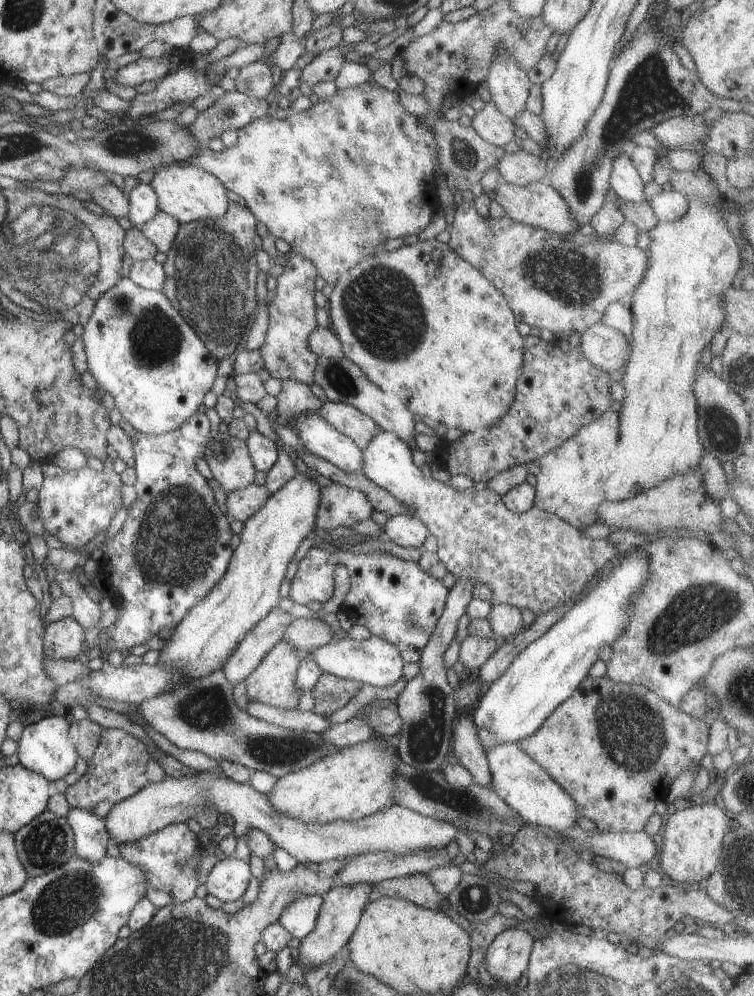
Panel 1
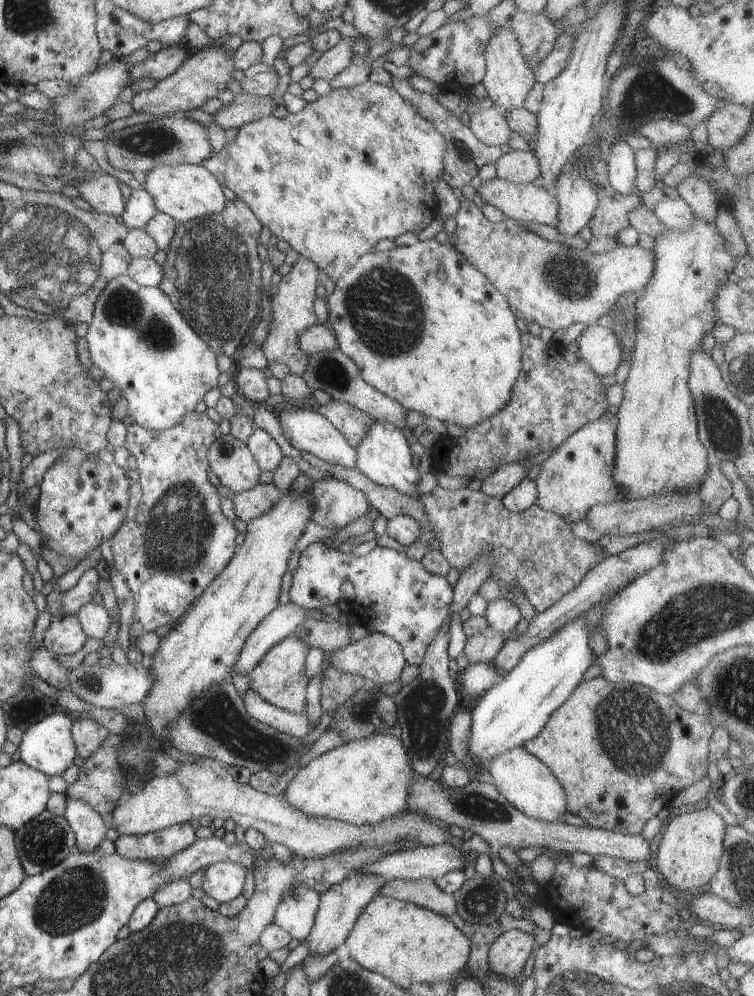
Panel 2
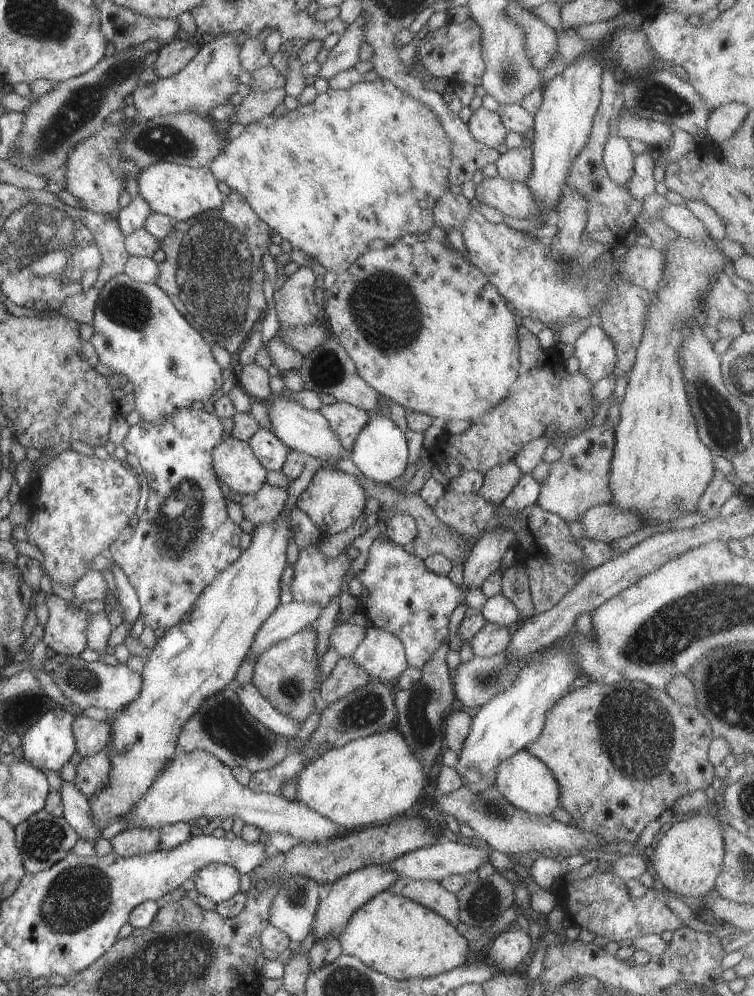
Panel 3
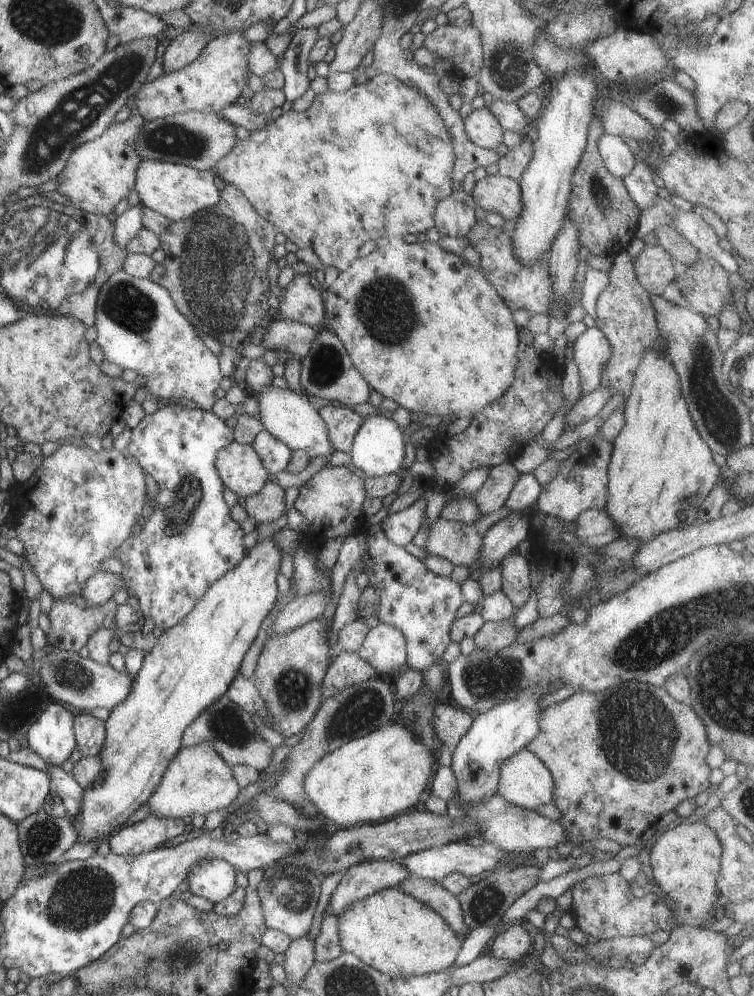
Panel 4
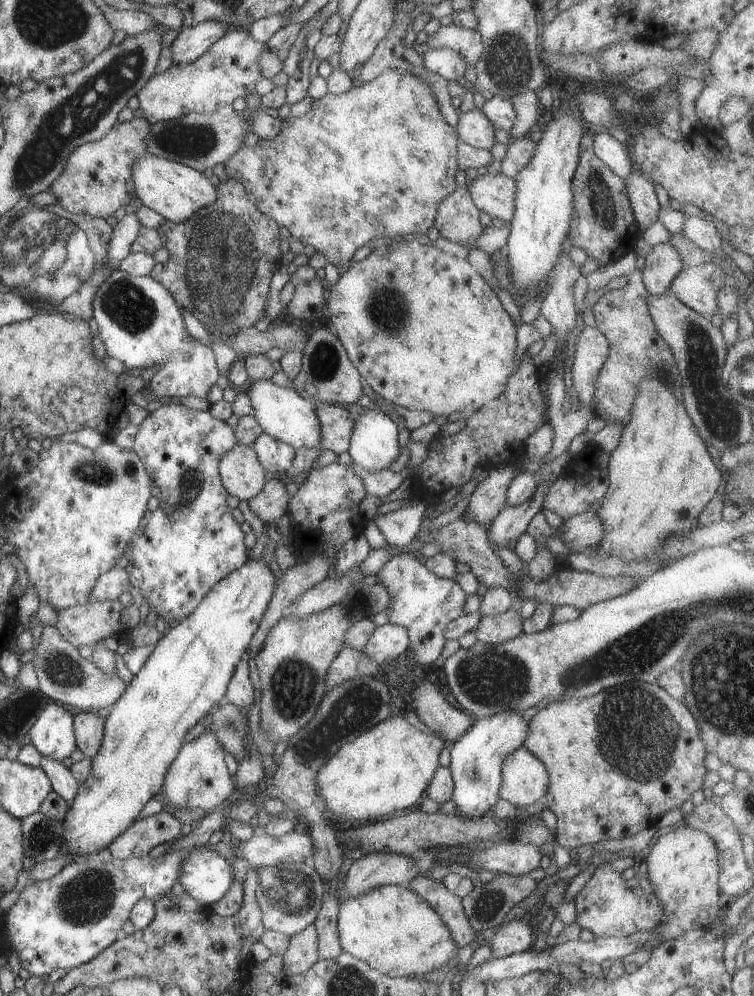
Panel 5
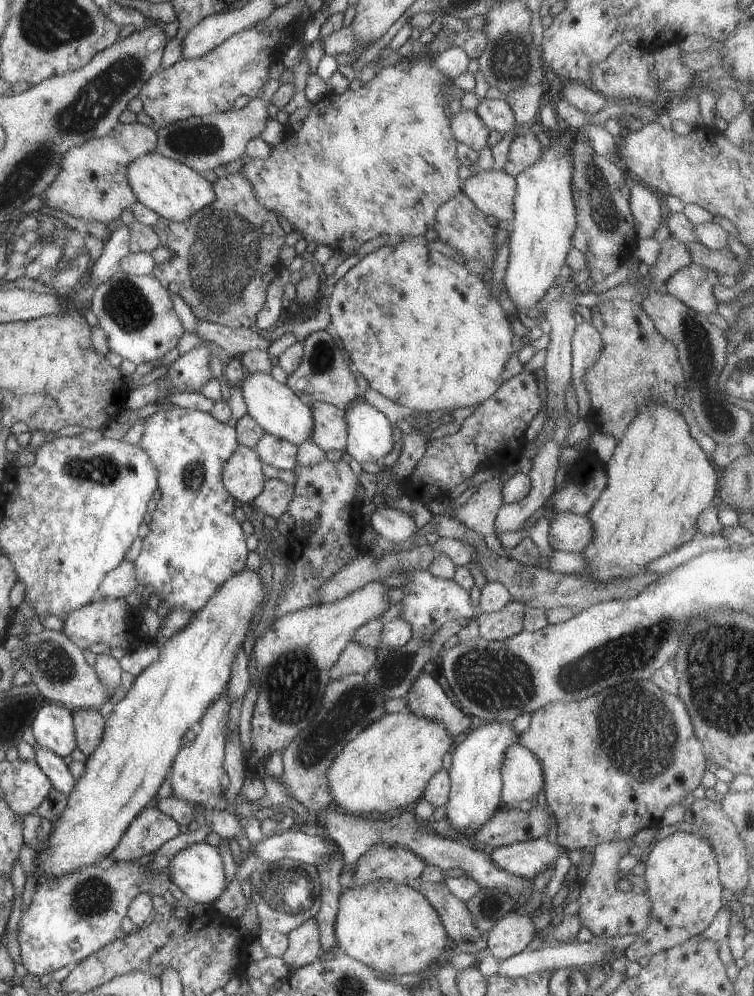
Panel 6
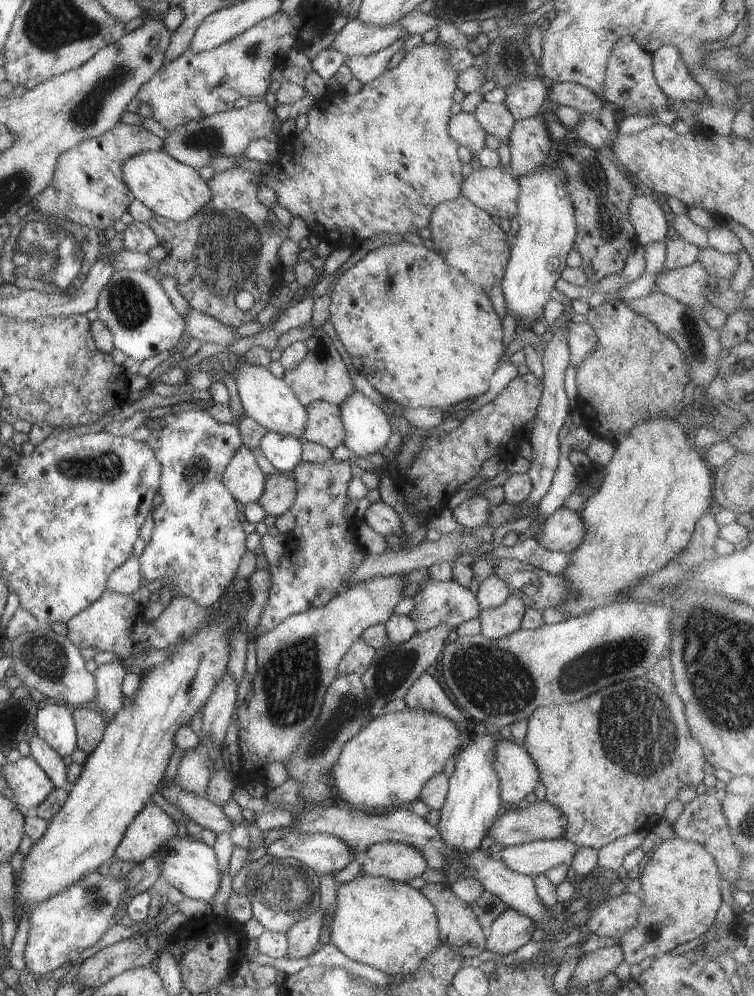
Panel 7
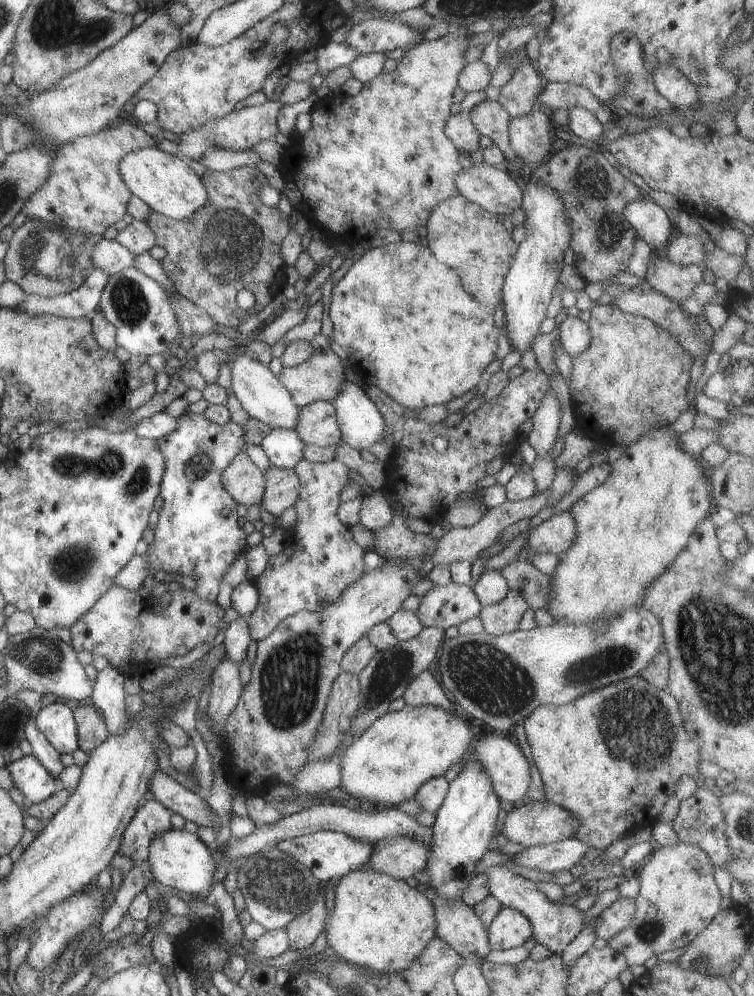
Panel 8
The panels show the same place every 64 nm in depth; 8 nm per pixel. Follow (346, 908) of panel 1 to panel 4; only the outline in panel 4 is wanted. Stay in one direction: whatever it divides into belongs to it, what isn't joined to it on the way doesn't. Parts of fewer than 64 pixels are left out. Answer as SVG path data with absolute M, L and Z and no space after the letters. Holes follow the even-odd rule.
M373 858L353 864L337 882L324 912L338 917L355 900L363 900L381 889L397 887L407 876L411 874L401 866L400 861Z

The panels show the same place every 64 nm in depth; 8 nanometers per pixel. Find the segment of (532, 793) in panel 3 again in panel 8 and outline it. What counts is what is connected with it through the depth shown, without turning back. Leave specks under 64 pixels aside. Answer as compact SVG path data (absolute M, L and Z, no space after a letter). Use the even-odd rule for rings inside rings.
M498 733L480 736L473 741L471 752L473 758L483 766L485 774L489 776L493 792L504 807L514 805L517 800L525 799L524 794L527 792L527 785L531 780L531 770L529 770L529 764L521 753L521 749L510 742L507 736Z

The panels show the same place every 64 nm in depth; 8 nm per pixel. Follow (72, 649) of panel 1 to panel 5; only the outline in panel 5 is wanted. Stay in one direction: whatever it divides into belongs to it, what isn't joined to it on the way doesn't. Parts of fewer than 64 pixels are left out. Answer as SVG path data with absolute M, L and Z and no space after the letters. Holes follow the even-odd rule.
M117 599L103 602L88 600L65 610L56 610L55 630L75 649L91 646L99 639L117 637L119 612L123 606Z

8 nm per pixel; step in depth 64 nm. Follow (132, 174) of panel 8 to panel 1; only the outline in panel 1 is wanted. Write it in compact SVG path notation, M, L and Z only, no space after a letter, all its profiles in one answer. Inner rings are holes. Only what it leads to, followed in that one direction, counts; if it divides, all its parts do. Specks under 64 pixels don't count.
M175 163L158 168L147 184L157 194L159 210L177 219L179 224L223 216L227 212L230 202L227 199L225 185L221 184L219 179L211 173L205 172L193 164Z

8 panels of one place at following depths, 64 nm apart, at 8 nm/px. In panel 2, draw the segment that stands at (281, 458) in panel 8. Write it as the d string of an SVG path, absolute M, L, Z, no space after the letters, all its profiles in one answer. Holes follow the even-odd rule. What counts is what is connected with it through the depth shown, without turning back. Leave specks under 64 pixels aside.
M263 429L252 430L245 443L261 471L275 470L279 460L283 458L281 448L277 446L277 442Z

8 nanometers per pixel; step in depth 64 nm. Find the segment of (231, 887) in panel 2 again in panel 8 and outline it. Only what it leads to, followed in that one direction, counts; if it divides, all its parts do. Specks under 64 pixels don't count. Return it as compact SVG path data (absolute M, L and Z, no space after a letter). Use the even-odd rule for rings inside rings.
M169 828L167 832L153 836L148 845L145 862L149 864L153 880L163 884L164 891L205 897L212 890L214 868L211 849L195 833Z

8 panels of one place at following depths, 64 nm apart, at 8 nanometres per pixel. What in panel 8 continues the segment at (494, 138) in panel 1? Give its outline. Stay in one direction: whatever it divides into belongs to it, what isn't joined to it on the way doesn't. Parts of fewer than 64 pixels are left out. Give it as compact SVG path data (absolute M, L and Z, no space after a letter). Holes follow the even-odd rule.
M459 111L458 114L449 115L443 126L443 134L451 140L458 151L471 153L479 150L480 132L473 126L468 113Z

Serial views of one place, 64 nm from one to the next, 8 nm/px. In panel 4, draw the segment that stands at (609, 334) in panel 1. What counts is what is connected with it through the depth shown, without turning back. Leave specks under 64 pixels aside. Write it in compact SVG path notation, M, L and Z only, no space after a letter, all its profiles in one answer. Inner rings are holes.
M587 327L573 342L573 358L579 375L582 395L591 395L601 380L601 372L609 360L611 347L597 327Z

